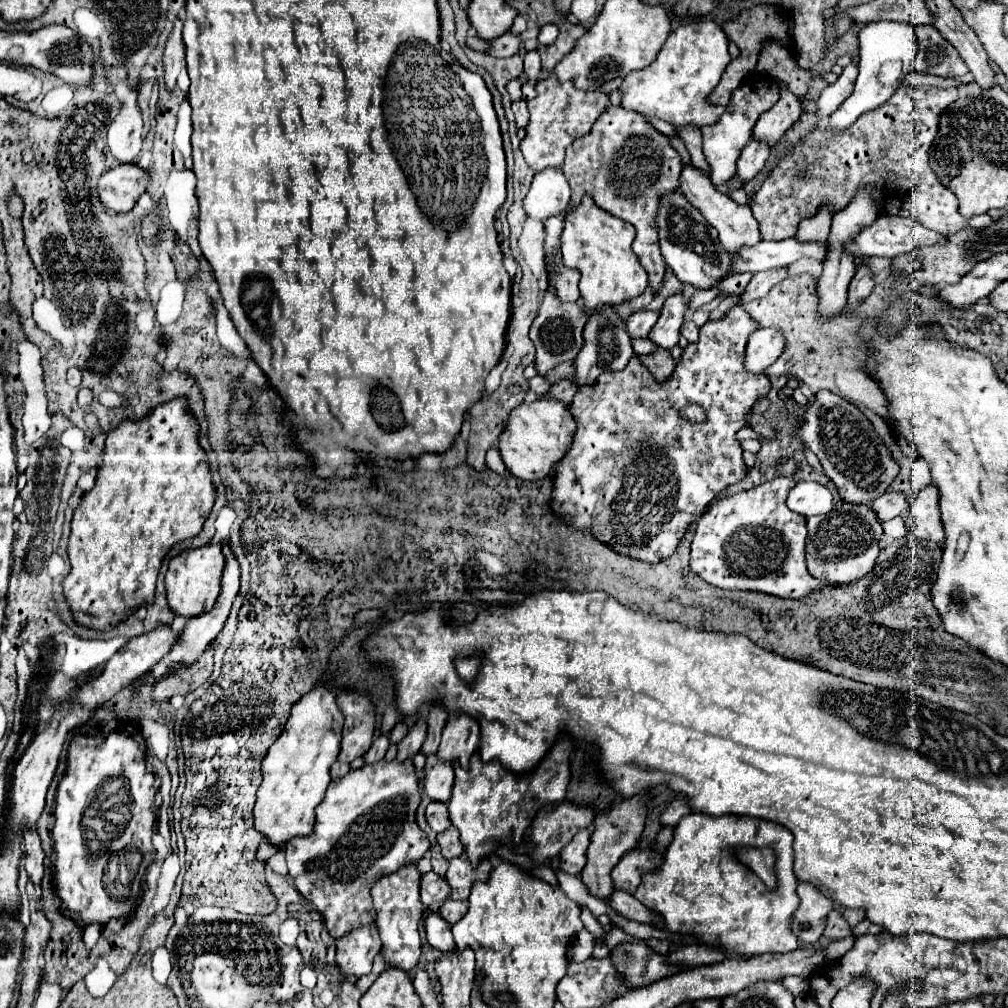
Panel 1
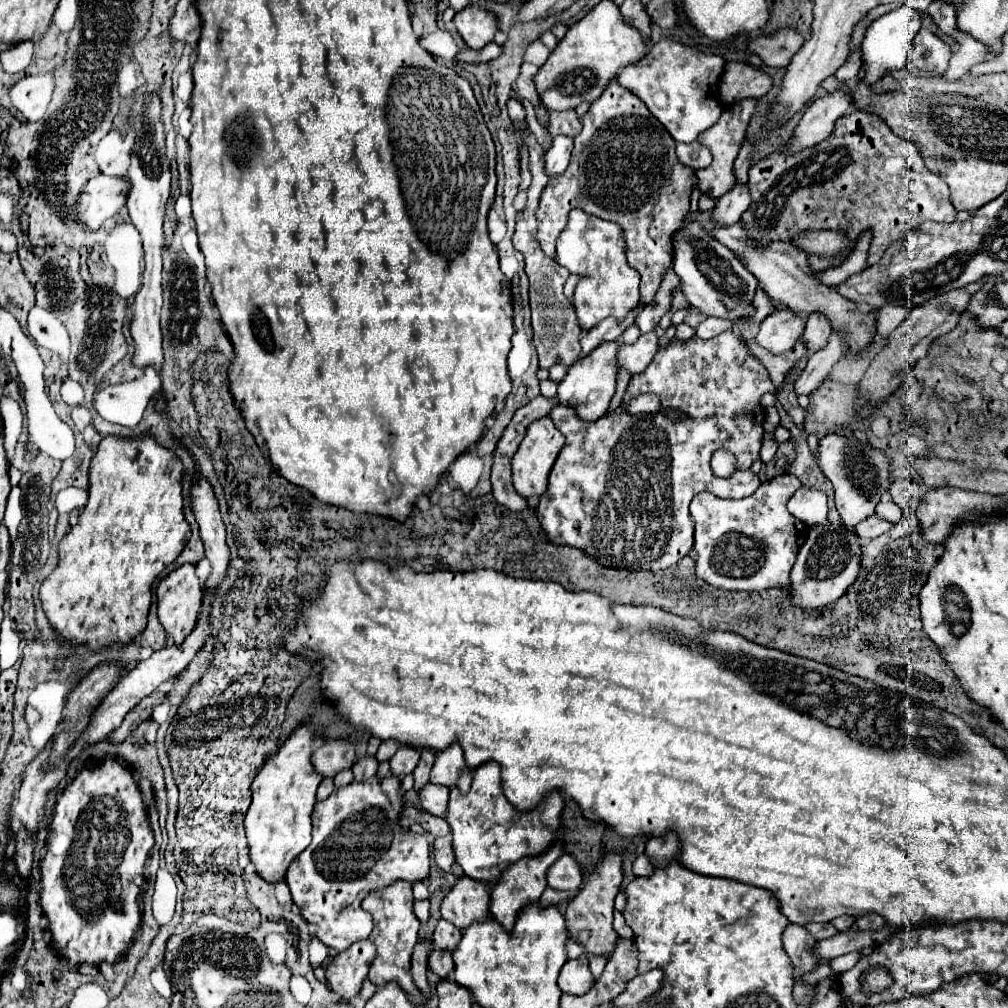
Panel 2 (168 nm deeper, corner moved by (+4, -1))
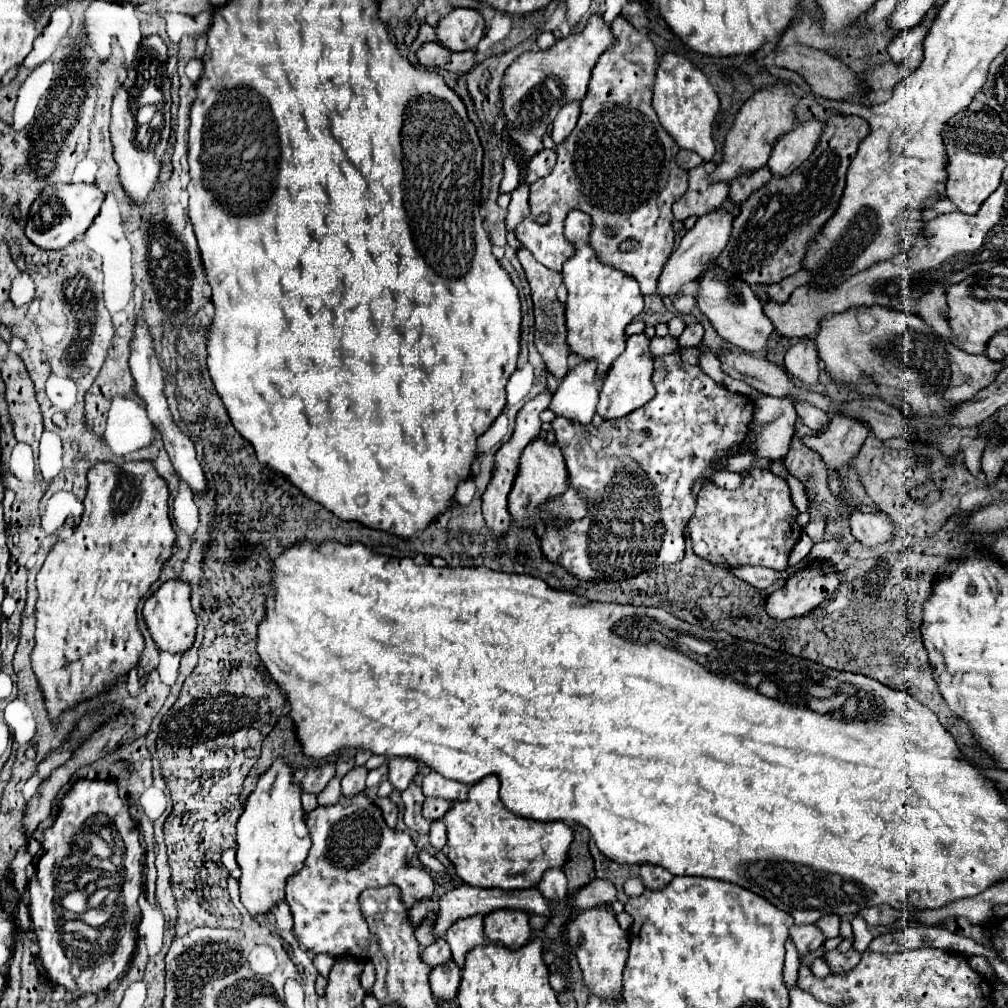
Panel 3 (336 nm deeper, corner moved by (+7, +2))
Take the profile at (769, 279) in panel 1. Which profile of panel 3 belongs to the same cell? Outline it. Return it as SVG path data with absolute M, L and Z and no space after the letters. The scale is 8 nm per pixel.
M692 322L686 326L686 330L678 338L678 342L680 342L680 346L698 346L702 342L702 336L704 336L704 326L700 322Z

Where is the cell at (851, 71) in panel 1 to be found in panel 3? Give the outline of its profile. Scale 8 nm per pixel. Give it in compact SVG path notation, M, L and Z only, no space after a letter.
M808 120L804 124L798 124L786 136L778 138L778 144L774 144L772 156L768 160L770 172L788 176L796 166L800 166L820 140L822 126L824 120Z

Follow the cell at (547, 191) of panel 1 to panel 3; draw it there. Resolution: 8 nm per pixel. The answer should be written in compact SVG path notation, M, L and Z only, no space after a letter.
M572 102L572 104L566 104L556 120L554 120L554 128L552 128L552 140L554 144L558 146L562 140L566 140L566 136L574 130L576 126L576 120L578 120L578 114L580 114L580 104L578 102Z

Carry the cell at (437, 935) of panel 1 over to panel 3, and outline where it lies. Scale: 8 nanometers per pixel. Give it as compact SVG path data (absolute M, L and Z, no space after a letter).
M454 960L434 966L434 970L430 972L432 994L438 1002L454 1000L458 992L458 984L460 984L460 970L458 970L458 964L454 964Z

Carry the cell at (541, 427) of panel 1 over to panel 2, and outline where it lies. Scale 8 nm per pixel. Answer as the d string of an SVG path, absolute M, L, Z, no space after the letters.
M549 417L533 421L527 427L527 435L521 441L517 453L511 459L511 467L513 467L511 479L513 479L513 487L519 495L523 495L523 497L533 497L533 495L541 497L547 491L547 477L549 477L551 467L553 467L559 451L563 449L563 445L565 445L565 437L561 435L561 431L553 425L553 421Z

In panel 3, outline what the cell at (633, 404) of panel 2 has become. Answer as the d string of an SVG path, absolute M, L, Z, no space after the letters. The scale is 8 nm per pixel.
M634 334L626 340L626 350L620 354L620 358L614 360L608 374L604 376L604 384L600 390L600 402L596 406L596 412L604 420L622 418L630 414L632 410L648 404L654 398L654 386L650 382L652 376L652 352L650 352L650 340L644 334Z

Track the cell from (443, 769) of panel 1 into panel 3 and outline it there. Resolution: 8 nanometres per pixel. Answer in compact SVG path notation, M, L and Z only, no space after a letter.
M426 798L424 800L424 808L422 808L422 816L426 820L438 820L446 814L446 810L450 808L450 802L446 800L438 800L438 798Z

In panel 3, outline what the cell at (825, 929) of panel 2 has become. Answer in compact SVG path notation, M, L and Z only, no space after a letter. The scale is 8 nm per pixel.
M794 924L790 928L790 936L792 936L800 956L808 954L810 950L818 950L824 942L824 936L822 936L822 932L818 932L816 924L800 924L800 926Z

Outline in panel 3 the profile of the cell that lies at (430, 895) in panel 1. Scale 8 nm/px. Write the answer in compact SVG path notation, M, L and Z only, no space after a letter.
M430 918L424 920L424 922L420 922L420 926L416 928L416 938L418 938L420 946L428 946L428 944L434 942L432 936L430 936L430 928L432 928L432 920Z

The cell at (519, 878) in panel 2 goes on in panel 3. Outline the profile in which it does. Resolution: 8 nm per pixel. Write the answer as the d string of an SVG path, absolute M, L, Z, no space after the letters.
M510 908L494 910L484 916L484 934L490 942L502 942L510 950L516 950L532 936L528 914L524 910Z

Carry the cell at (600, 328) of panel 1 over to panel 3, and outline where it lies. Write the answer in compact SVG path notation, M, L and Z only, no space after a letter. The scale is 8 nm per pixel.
M580 362L560 382L552 396L550 410L556 416L564 416L580 424L590 424L592 416L596 414L598 392L600 380L596 378L594 362Z

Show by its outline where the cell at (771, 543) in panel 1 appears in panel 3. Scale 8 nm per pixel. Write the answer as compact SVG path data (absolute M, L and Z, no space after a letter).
M752 468L736 490L704 484L698 494L696 512L688 522L688 532L694 552L712 564L722 564L728 570L750 564L782 572L788 568L788 556L802 534L794 516L798 516L798 510L790 498L788 482L768 468Z

